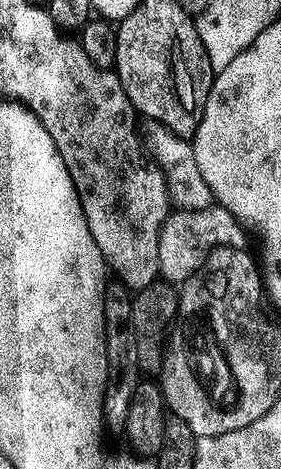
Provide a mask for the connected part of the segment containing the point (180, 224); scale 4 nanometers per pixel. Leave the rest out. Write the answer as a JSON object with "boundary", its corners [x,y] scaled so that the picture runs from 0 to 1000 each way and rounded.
{"boundary":[[[751,439],[726,448],[609,450],[569,490],[562,584],[594,606],[644,610],[730,559],[758,529],[872,531],[879,488],[811,448]]]}

